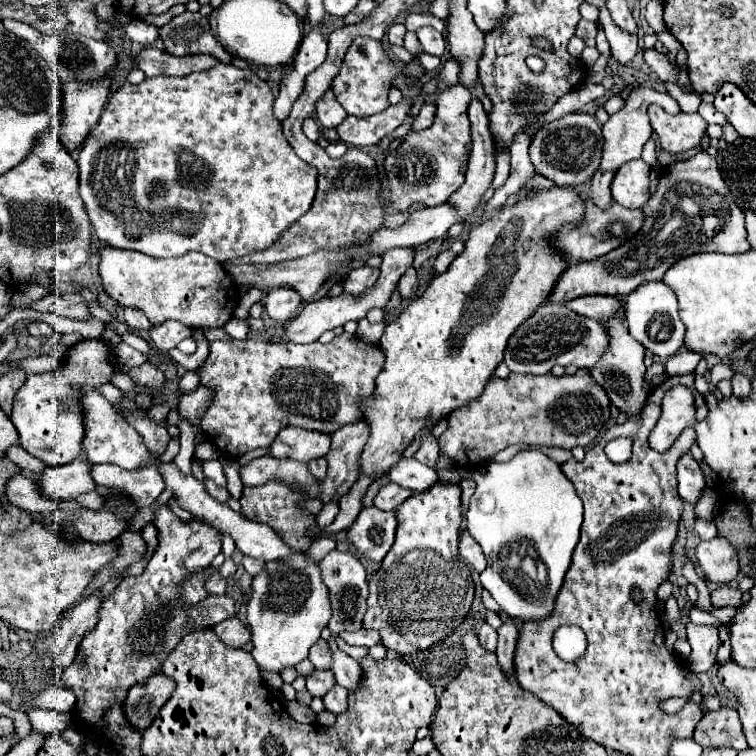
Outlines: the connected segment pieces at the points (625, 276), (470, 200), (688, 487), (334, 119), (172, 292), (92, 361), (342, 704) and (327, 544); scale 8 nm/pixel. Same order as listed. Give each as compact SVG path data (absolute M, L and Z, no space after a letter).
M697 152L685 162L669 166L659 180L657 192L643 206L645 224L625 246L591 262L571 264L559 278L551 302L567 302L587 294L627 296L639 284L661 280L663 274L681 258L697 252L745 252L751 250L745 232L745 216L731 200L715 156Z
M473 98L471 104L469 104L469 120L471 120L471 138L473 138L473 146L471 146L471 154L469 154L469 168L465 172L463 186L449 200L451 204L455 204L455 208L459 210L459 216L463 216L463 218L469 216L477 208L483 194L491 186L493 174L495 174L495 154L497 154L495 140L493 140L493 134L489 130L489 116L487 116L487 112L483 110L483 104L477 98Z
M685 454L677 464L677 478L679 478L679 496L691 504L697 506L701 492L705 488L705 476L701 466L693 460L691 454Z
M327 90L317 100L315 114L317 114L317 118L319 118L319 122L321 122L323 128L337 128L345 120L345 116L347 116L347 112L343 112L343 106L335 100L335 96L333 96L331 90Z
M105 246L105 248L101 248L99 274L101 274L105 292L117 304L143 310L153 326L163 324L165 320L179 320L181 324L185 324L189 328L201 328L201 330L223 328L225 322L233 316L233 310L237 308L237 302L239 302L237 286L227 276L223 266L217 260L213 260L201 252L187 252L185 256L179 256L179 258L151 258L141 252Z
M81 340L69 348L67 364L59 364L45 374L29 374L17 392L17 404L13 404L11 412L11 422L19 432L19 444L49 466L63 466L79 458L85 428L77 384L97 388L111 382L117 372L117 354L103 340Z
M335 684L335 688L331 688L327 694L325 694L325 698L323 698L323 702L325 702L325 708L329 710L329 712L333 712L333 714L341 714L341 712L345 712L347 710L347 690L345 688L341 688L339 684Z
M317 538L317 540L313 540L313 544L309 546L307 554L311 554L313 562L319 562L319 560L323 558L323 554L331 552L333 548L335 548L335 540L331 540L331 538Z

